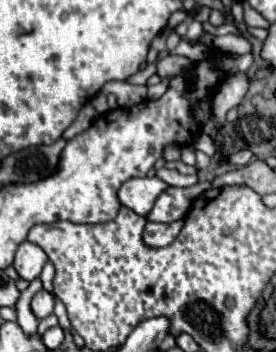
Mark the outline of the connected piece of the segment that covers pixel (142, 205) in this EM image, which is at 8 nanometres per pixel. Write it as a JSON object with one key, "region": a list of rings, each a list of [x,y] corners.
{"region":[[[130,178],[128,182],[124,182],[118,190],[118,198],[122,202],[122,206],[128,206],[130,210],[134,210],[136,214],[146,216],[150,212],[150,208],[154,206],[154,200],[158,198],[158,194],[162,190],[166,190],[168,184],[162,182],[160,178]]]}

